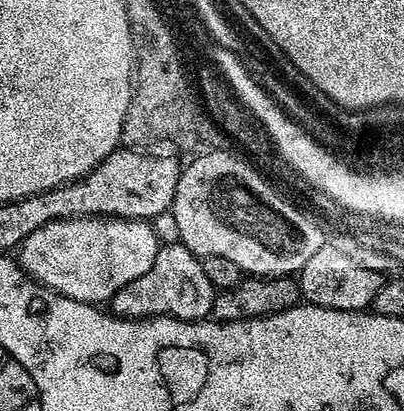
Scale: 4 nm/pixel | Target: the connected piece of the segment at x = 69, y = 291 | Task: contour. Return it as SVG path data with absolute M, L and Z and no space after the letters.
M71 217L46 223L22 242L18 262L27 274L48 289L77 302L103 304L152 267L159 247L153 224L116 217Z

